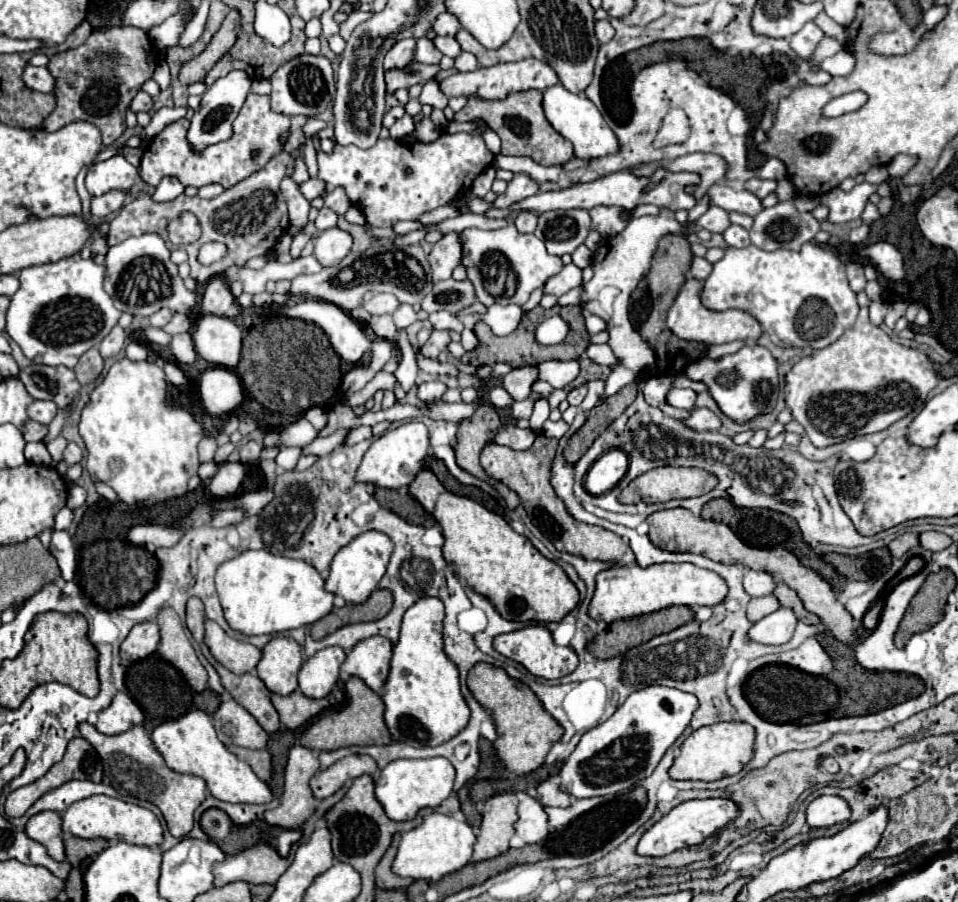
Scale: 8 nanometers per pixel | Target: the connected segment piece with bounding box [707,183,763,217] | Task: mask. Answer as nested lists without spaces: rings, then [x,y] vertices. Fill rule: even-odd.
[[[711,185],[707,189],[707,197],[711,205],[717,205],[725,211],[737,211],[737,213],[745,213],[755,217],[763,207],[761,207],[761,199],[757,199],[753,193],[749,191],[733,191],[727,185]]]

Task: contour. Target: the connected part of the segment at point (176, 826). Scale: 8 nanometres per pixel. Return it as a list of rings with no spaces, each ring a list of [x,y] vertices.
[[[81,723],[79,733],[83,739],[87,739],[95,751],[103,759],[105,775],[111,779],[111,785],[123,795],[123,797],[137,797],[143,801],[151,801],[157,805],[167,821],[167,829],[173,837],[185,837],[193,829],[193,813],[197,805],[207,797],[207,785],[201,777],[195,775],[183,775],[173,769],[169,769],[163,761],[163,757],[157,753],[157,749],[151,743],[151,737],[141,725],[135,725],[119,735],[103,735],[93,725]]]

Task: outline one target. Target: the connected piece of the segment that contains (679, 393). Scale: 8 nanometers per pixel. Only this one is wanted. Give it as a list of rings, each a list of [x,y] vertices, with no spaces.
[[[673,387],[667,395],[667,403],[681,409],[693,409],[695,405],[695,391],[693,389],[677,389]]]

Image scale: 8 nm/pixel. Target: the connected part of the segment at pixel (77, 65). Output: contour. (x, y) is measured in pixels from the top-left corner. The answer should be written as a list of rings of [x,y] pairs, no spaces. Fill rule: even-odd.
[[[107,27],[103,31],[93,31],[91,37],[83,45],[79,45],[77,49],[71,49],[71,51],[65,51],[65,53],[57,53],[57,55],[53,55],[49,59],[47,69],[55,79],[53,95],[55,95],[57,105],[55,105],[55,111],[45,117],[43,129],[45,131],[57,131],[57,129],[61,129],[61,125],[67,125],[69,121],[79,121],[81,119],[81,121],[95,123],[101,129],[103,145],[111,145],[127,129],[125,113],[129,109],[129,103],[135,97],[135,93],[141,89],[141,85],[147,79],[153,77],[155,67],[157,67],[157,49],[153,47],[153,43],[149,41],[145,31],[141,31],[137,27]],[[97,51],[107,51],[107,53],[117,51],[121,57],[119,57],[119,61],[93,61],[93,63],[89,63],[89,57],[93,53],[97,53]]]

